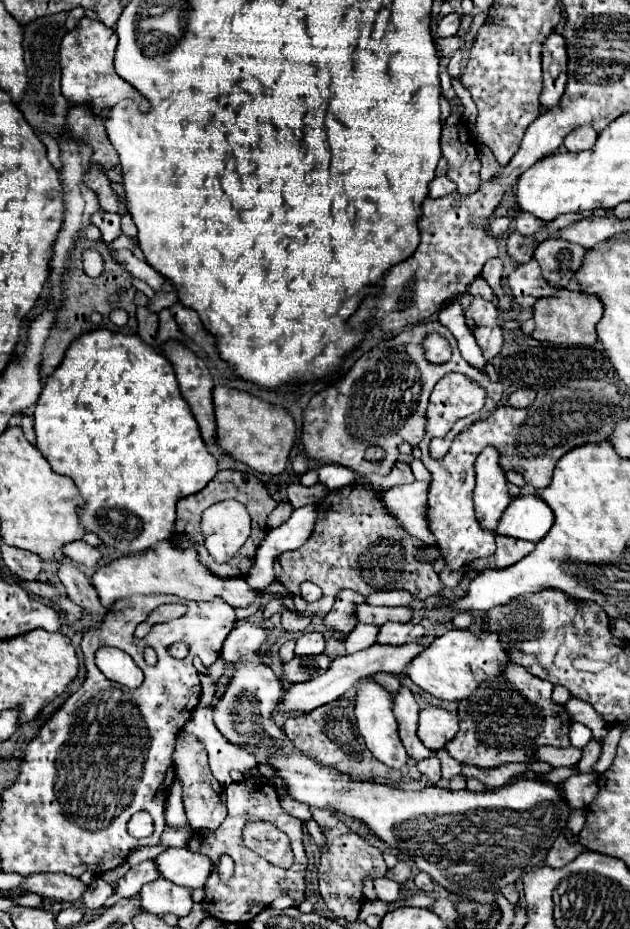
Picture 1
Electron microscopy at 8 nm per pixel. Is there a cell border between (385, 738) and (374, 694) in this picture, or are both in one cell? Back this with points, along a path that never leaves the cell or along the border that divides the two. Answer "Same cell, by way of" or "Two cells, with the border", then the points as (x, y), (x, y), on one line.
Same cell, by way of (380, 716)

